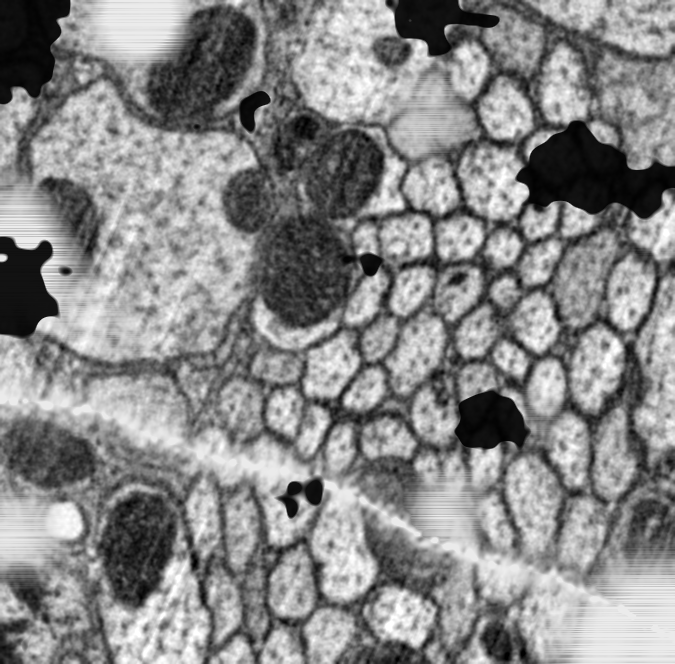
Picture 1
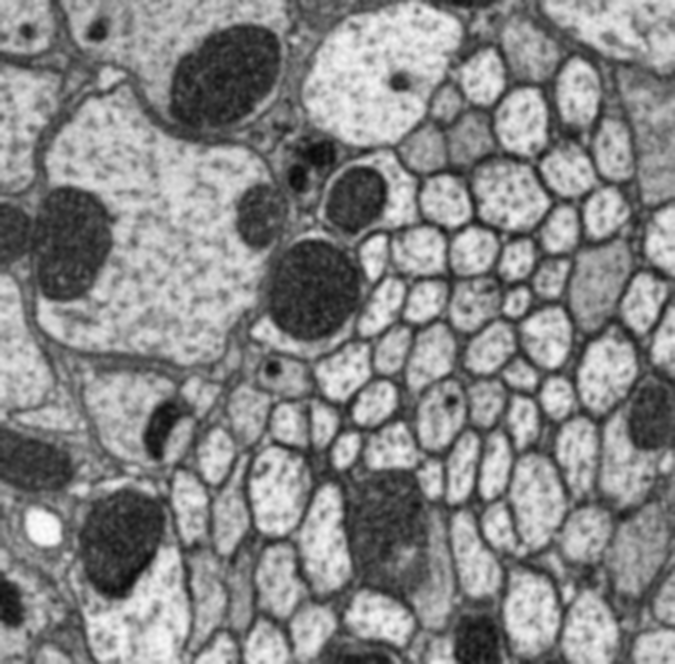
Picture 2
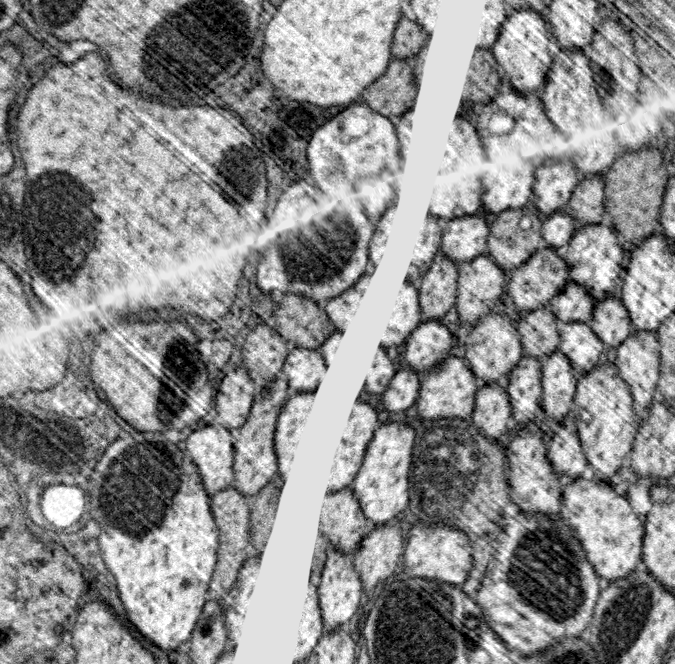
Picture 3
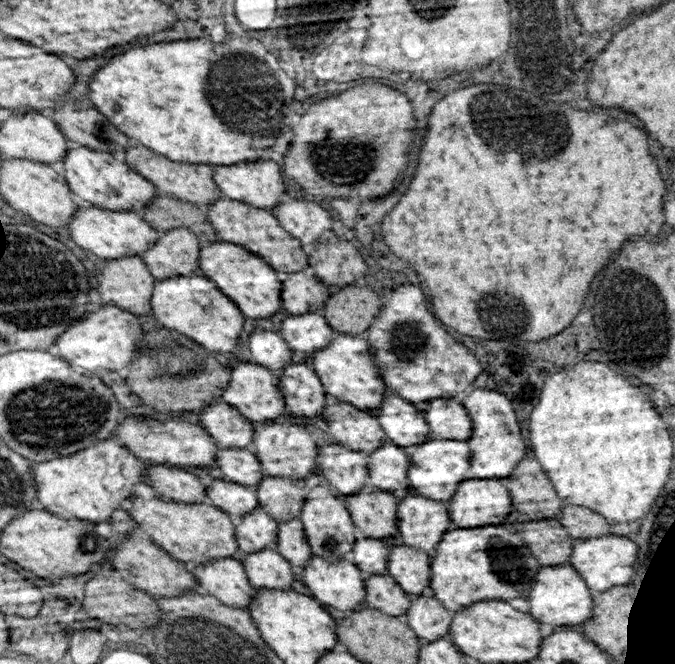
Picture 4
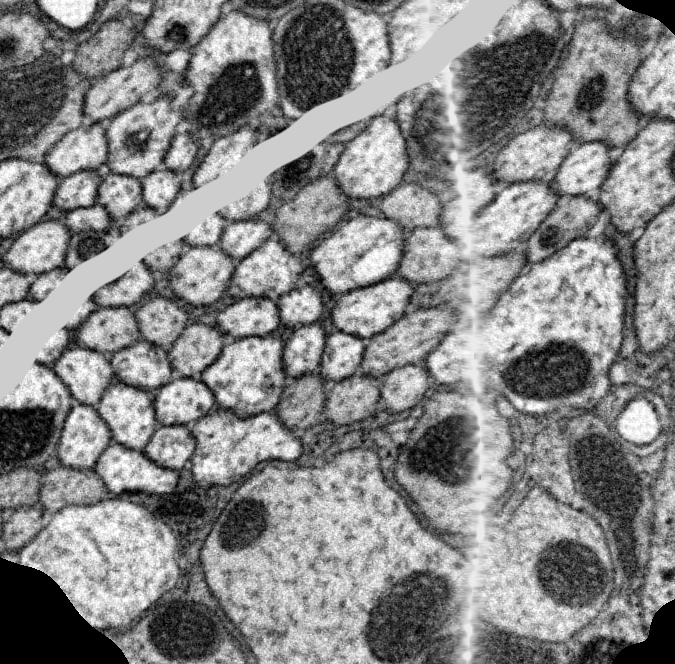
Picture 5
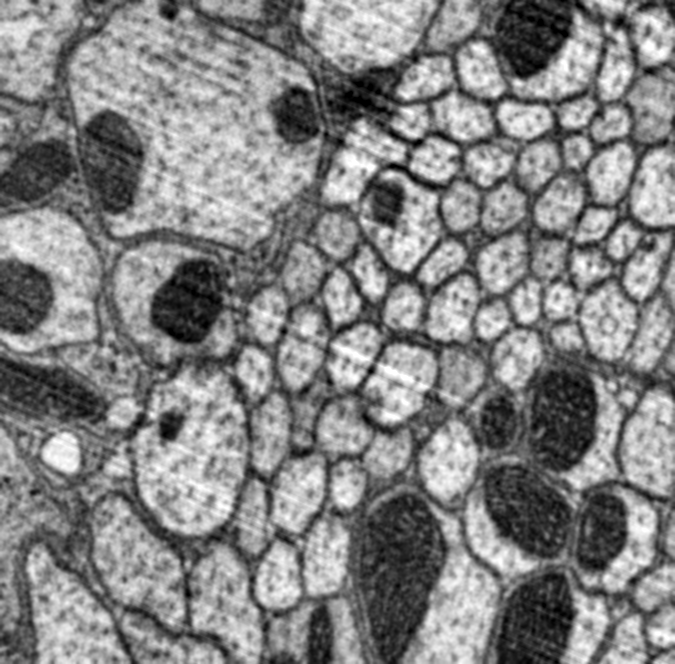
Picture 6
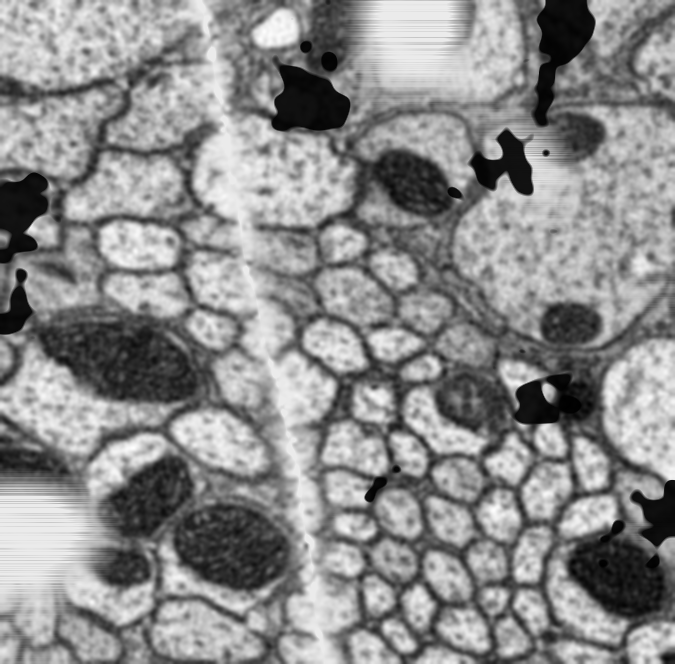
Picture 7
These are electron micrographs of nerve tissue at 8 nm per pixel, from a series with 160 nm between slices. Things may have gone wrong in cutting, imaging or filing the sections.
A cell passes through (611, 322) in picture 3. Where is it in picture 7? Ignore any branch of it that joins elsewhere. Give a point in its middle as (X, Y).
(392, 628)

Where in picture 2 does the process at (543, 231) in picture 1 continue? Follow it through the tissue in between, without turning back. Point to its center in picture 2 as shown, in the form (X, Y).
(560, 234)

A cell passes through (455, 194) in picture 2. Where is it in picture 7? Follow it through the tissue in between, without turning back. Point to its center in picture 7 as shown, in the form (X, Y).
(585, 516)

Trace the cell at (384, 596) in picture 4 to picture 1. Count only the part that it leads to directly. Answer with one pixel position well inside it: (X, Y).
(536, 271)

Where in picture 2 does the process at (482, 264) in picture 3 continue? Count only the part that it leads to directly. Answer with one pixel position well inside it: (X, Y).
(434, 354)

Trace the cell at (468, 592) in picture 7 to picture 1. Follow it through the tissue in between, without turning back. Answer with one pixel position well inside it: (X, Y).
(475, 335)

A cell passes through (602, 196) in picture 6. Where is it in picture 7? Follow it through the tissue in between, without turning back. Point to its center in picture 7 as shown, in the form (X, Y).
(461, 626)

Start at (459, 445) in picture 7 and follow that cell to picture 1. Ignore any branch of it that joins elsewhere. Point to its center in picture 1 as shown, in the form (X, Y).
(329, 368)

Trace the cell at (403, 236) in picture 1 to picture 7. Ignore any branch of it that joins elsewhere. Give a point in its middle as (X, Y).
(545, 489)

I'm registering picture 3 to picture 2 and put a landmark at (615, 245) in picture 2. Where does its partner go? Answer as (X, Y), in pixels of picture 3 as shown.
(647, 187)

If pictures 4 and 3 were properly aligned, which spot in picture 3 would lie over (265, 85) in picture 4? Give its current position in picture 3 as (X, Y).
(120, 456)

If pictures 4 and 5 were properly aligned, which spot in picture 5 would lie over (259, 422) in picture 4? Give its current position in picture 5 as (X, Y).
(255, 249)

